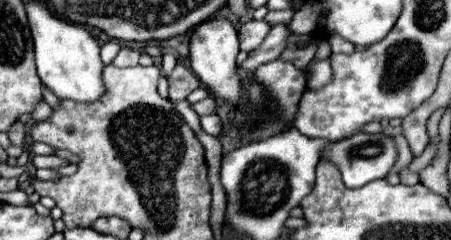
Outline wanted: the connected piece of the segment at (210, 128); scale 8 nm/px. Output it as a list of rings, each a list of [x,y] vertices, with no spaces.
[[[211,114],[203,118],[200,117],[200,125],[206,133],[215,137],[217,137],[223,130],[222,122],[216,114]]]

